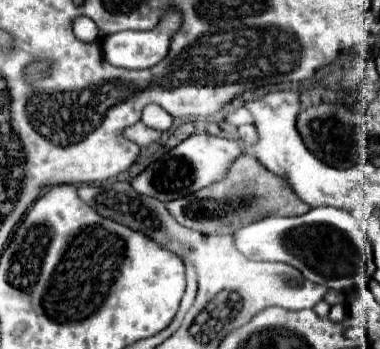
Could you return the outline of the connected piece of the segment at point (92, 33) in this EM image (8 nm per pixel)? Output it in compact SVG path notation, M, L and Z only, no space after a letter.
M81 16L73 22L73 30L75 30L75 36L83 42L95 42L99 38L97 26L93 24L93 20L85 16Z

